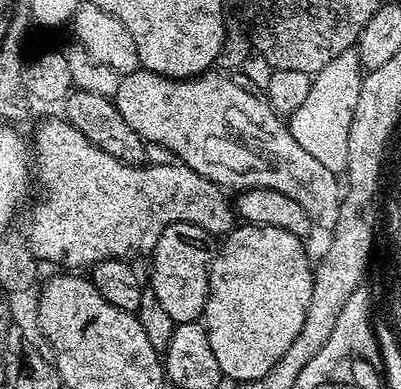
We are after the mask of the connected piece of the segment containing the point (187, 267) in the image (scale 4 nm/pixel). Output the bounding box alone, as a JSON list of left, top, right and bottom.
[150,223,213,323]

